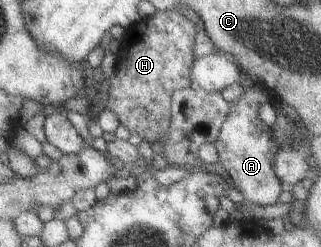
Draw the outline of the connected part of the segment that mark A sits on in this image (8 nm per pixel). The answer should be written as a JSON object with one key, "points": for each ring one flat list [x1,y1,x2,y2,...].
{"points":[[245,83,245,90,240,98,228,103,228,112,218,129,213,145,221,163,227,172,231,184,240,192,243,200,256,206,266,206,278,202,280,180,272,172,272,158,278,146,272,142,270,127,262,122,257,114,260,105,270,100,269,93,259,84]]}

